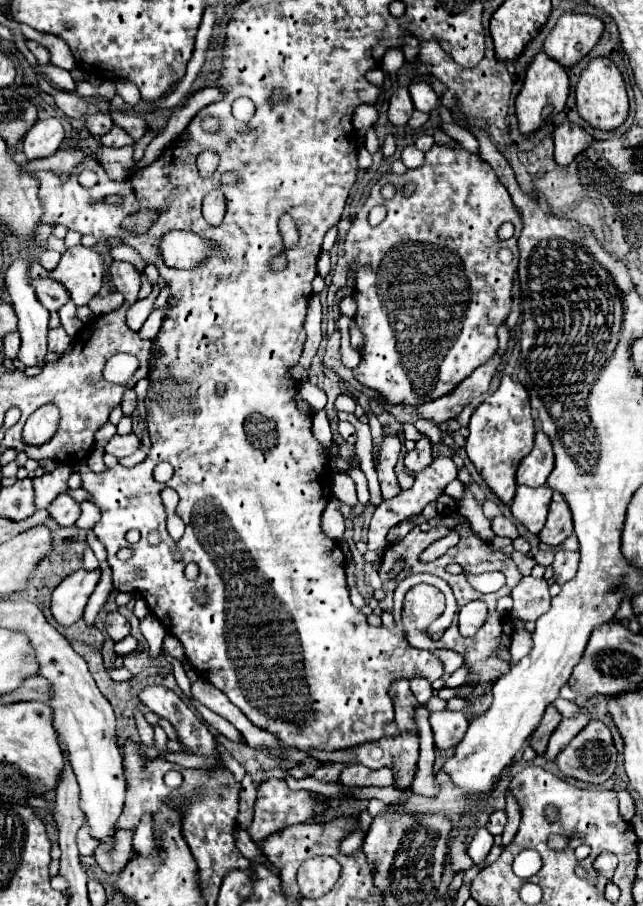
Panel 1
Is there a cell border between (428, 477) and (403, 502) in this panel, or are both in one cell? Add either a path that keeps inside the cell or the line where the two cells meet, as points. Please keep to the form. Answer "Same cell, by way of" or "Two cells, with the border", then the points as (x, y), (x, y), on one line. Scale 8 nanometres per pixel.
Same cell, by way of (406, 496)

